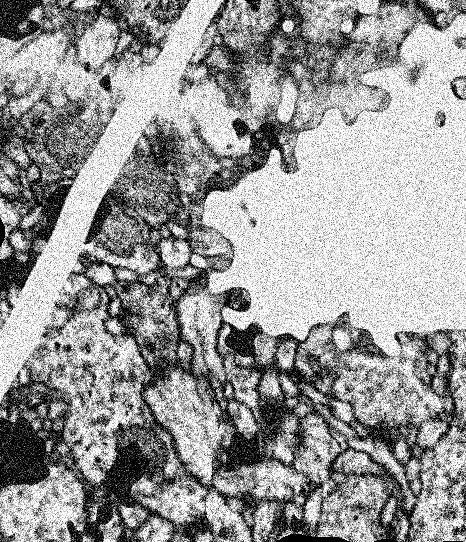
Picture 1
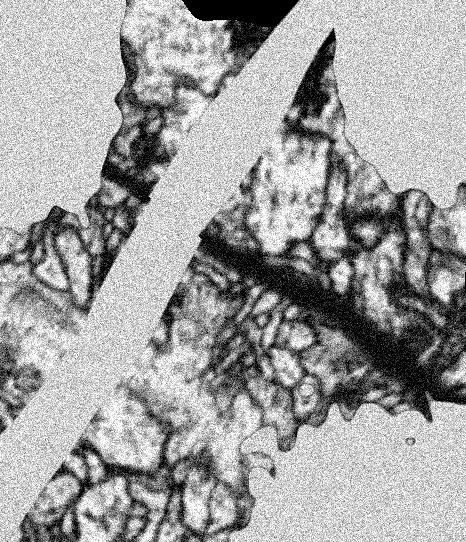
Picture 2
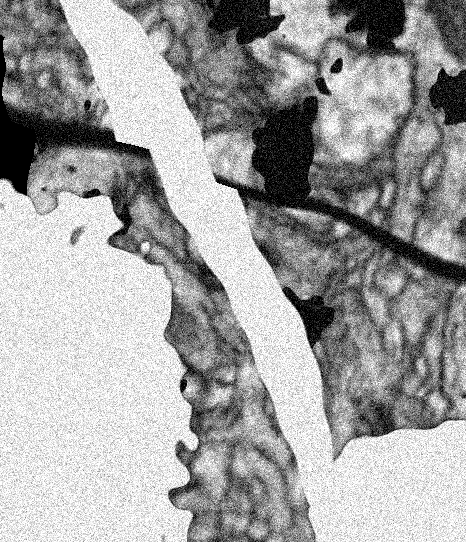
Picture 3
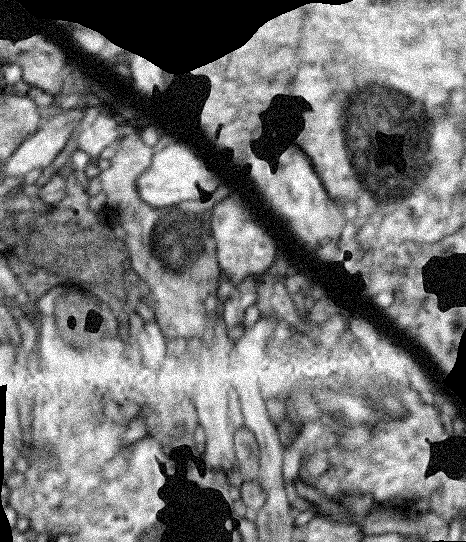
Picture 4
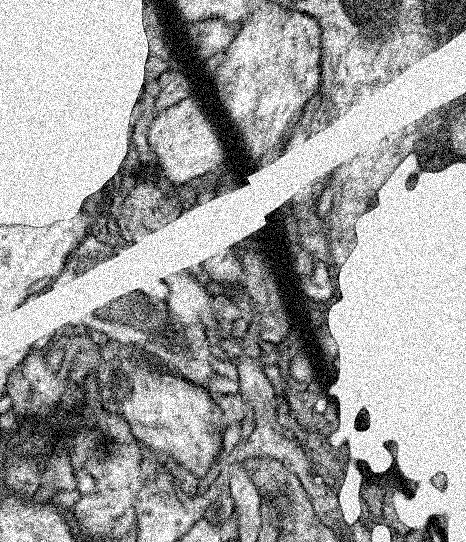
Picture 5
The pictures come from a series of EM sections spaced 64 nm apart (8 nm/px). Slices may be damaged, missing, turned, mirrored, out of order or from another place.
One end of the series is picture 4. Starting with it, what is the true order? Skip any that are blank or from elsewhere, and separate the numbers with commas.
4, 1, 5, 3, 2

